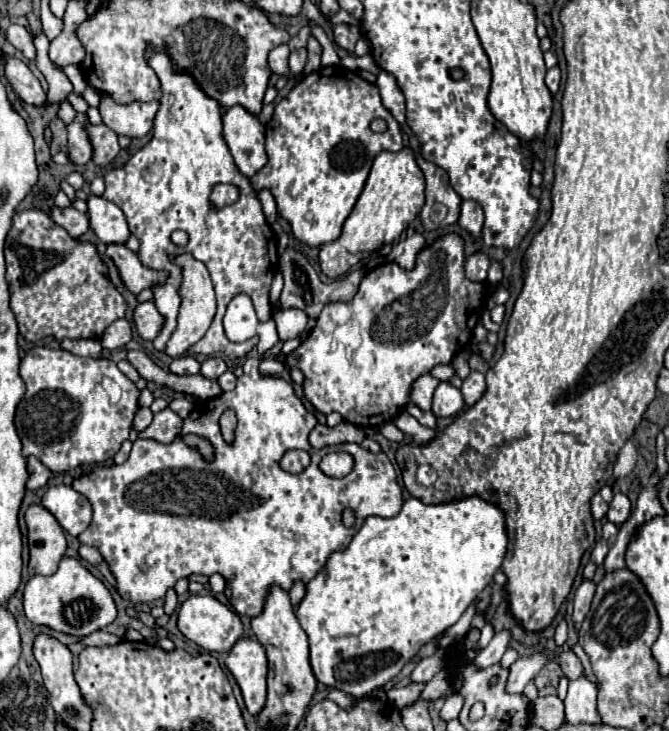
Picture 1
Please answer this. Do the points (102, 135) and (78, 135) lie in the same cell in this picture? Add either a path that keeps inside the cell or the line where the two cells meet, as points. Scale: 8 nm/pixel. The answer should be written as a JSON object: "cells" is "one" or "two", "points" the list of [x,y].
{"cells":"two","points":[[88,119],[87,131],[89,131],[89,135],[92,137],[94,147],[94,158],[92,160]]}

